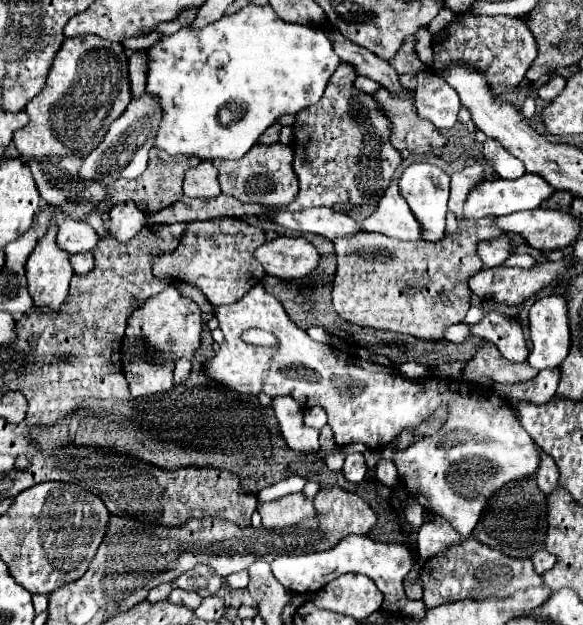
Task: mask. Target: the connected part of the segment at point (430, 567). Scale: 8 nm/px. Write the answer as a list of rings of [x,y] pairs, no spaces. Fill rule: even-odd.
[[[475,538],[465,540],[461,546],[451,548],[449,552],[443,552],[441,556],[435,556],[433,560],[423,564],[421,578],[423,578],[423,600],[427,608],[441,606],[445,602],[455,600],[481,600],[489,596],[511,596],[517,590],[543,586],[543,578],[533,570],[533,564],[529,558],[509,558],[501,554],[499,550],[493,550]]]

